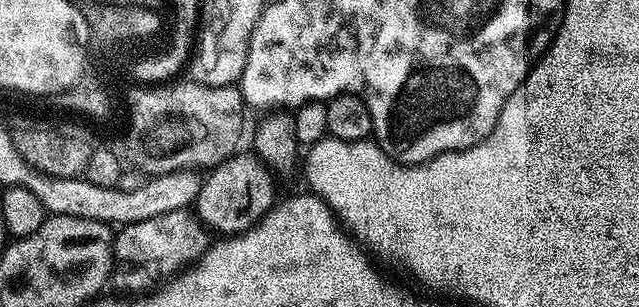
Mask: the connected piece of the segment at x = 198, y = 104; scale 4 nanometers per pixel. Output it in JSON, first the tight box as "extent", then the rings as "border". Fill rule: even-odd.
{"extent":[128,79,244,174],"border":[[[193,79],[180,80],[169,83],[158,92],[145,93],[132,99],[134,117],[128,122],[128,129],[138,144],[138,153],[142,156],[142,165],[147,169],[147,174],[174,173],[178,169],[209,171],[239,152],[238,144],[242,141],[242,109],[244,110],[241,88],[234,85],[208,87]]]}

